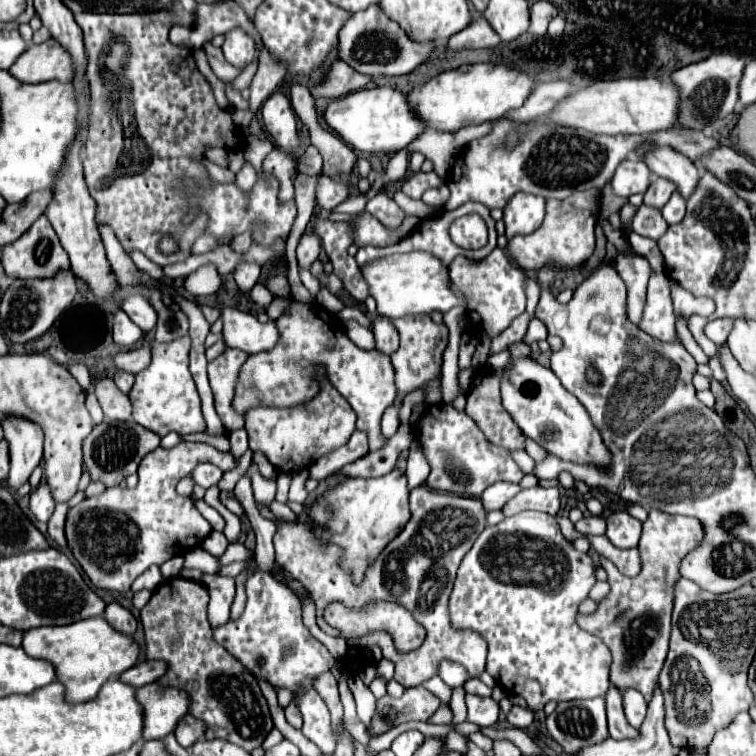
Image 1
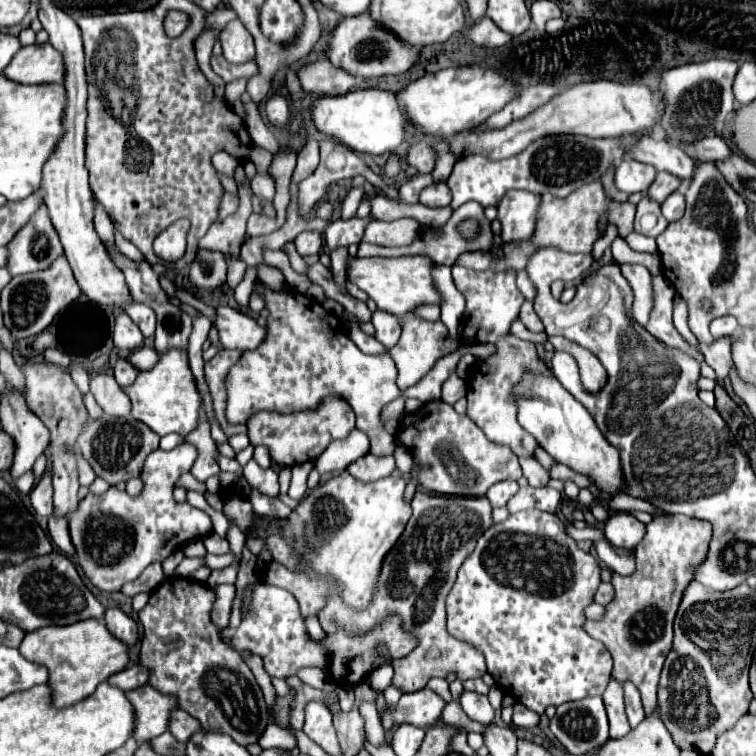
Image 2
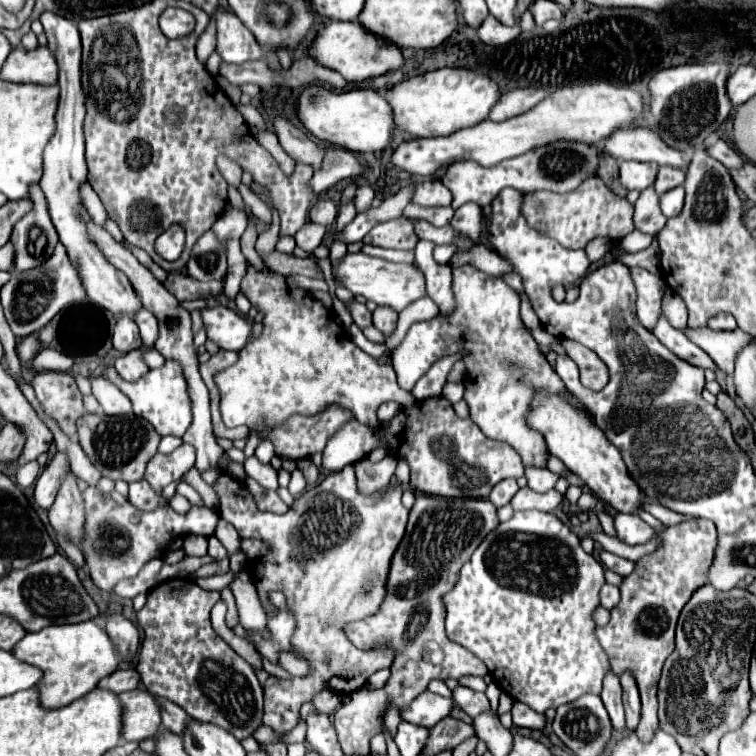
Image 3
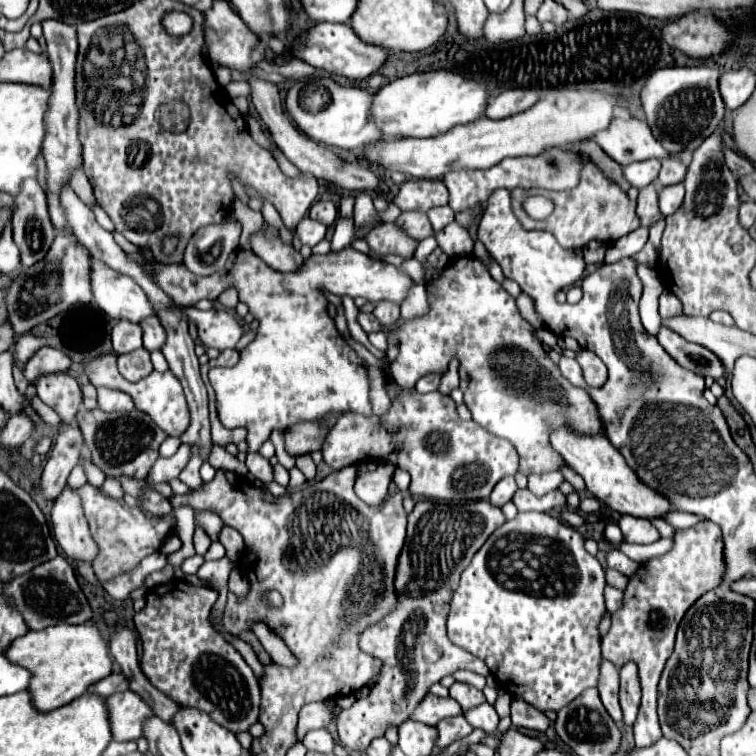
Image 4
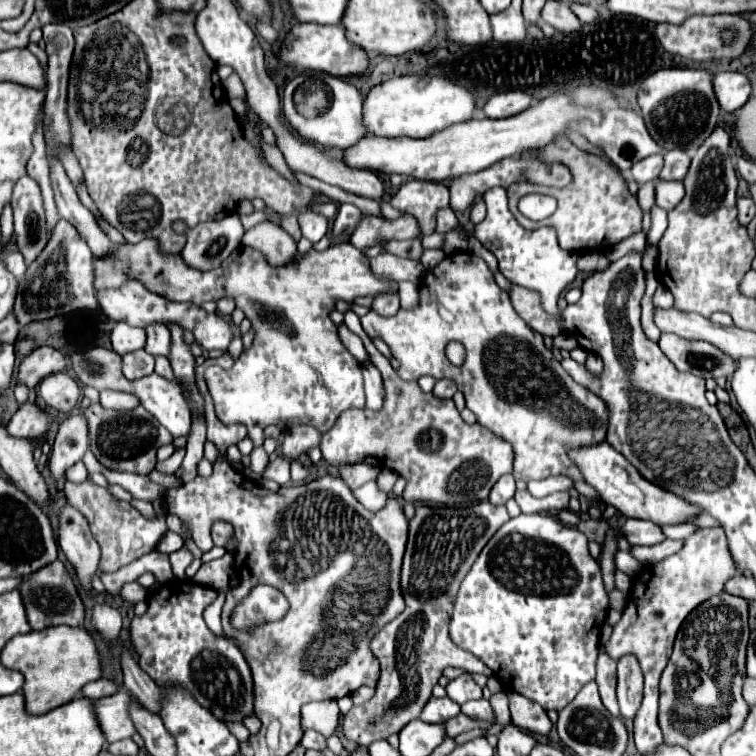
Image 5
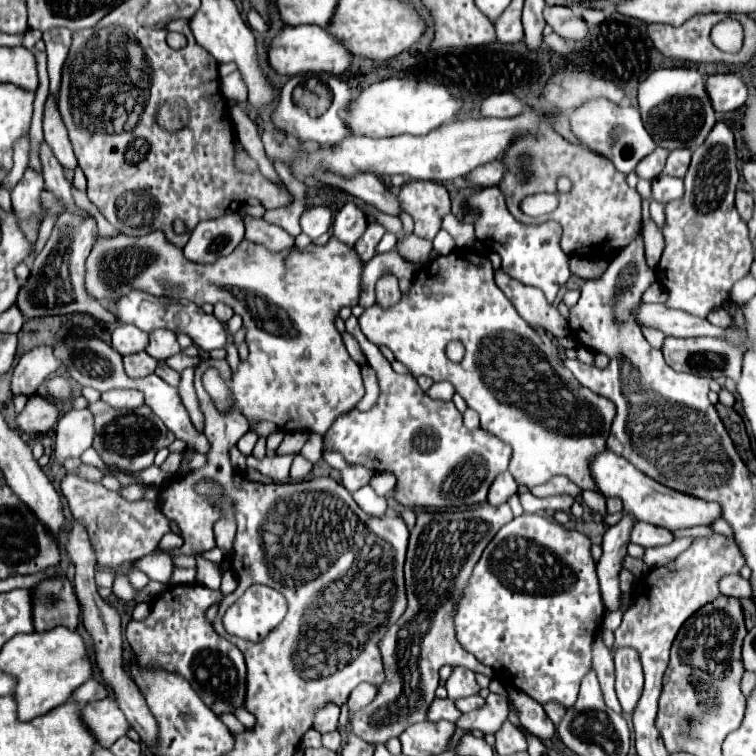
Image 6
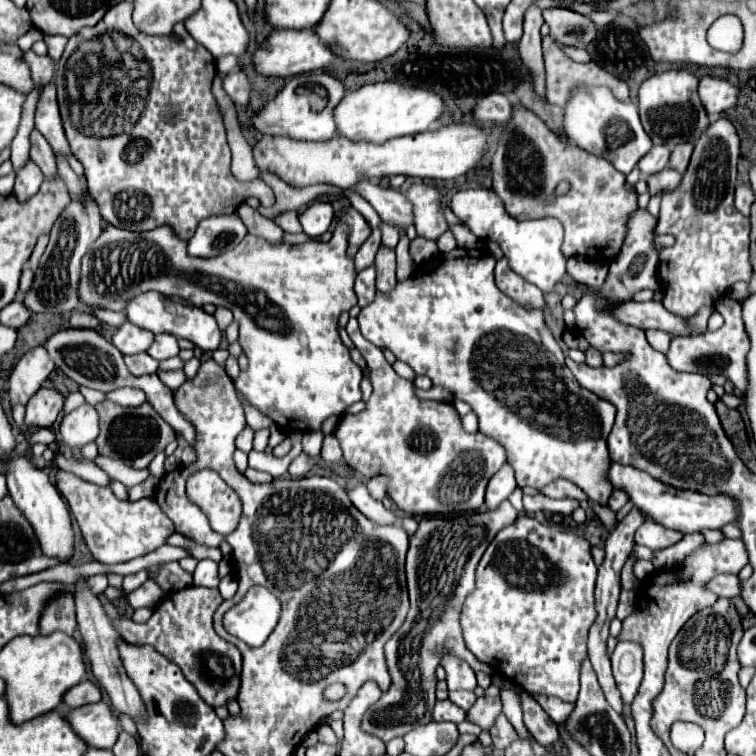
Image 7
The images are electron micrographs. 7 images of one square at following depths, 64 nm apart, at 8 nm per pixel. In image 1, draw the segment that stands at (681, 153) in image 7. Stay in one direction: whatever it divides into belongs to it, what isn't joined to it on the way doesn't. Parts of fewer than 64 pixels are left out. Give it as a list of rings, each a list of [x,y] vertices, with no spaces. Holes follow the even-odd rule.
[[[656,178],[656,180],[648,186],[648,190],[646,190],[646,194],[644,194],[644,204],[660,210],[660,208],[664,208],[664,204],[668,202],[668,198],[672,196],[674,190],[676,190],[676,186],[674,186],[672,182],[666,182],[664,178]]]

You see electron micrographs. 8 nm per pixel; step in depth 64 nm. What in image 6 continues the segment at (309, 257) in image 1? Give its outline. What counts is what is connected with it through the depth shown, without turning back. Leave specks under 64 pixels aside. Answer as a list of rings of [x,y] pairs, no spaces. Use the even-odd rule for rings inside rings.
[[[326,206],[308,208],[308,210],[304,210],[304,214],[300,218],[302,232],[308,234],[312,240],[316,240],[324,232],[328,232],[330,224],[332,224],[332,210]]]

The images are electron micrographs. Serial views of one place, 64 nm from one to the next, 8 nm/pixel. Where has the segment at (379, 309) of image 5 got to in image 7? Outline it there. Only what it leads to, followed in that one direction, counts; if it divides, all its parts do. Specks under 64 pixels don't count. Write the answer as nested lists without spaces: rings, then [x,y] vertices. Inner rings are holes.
[[[380,248],[380,252],[376,254],[376,270],[378,270],[378,278],[376,278],[376,290],[380,292],[392,292],[396,286],[396,256],[394,250],[388,248]]]

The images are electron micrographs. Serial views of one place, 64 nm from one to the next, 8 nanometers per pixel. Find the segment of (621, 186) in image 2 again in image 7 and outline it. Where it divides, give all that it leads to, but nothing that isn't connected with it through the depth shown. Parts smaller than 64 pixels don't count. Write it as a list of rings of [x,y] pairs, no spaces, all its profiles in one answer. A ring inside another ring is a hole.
[[[654,146],[650,150],[650,154],[646,154],[640,162],[638,168],[642,172],[642,176],[652,176],[660,170],[664,170],[668,166],[668,158],[670,158],[670,148],[666,146]]]

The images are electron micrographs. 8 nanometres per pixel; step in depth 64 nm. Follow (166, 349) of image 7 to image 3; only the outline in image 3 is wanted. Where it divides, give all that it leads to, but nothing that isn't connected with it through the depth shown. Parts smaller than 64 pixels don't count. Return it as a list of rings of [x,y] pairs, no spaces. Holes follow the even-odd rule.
[[[140,308],[140,310],[134,312],[132,316],[134,316],[132,320],[134,320],[134,322],[138,324],[138,328],[140,328],[144,346],[146,346],[146,348],[154,346],[154,342],[156,342],[156,338],[158,338],[158,322],[156,322],[154,314],[152,314],[150,310],[146,310],[146,308]]]

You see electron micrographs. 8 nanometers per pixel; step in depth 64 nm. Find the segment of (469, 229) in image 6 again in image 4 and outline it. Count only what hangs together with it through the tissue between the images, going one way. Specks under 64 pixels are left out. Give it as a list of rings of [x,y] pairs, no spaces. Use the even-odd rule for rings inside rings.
[[[440,206],[440,208],[432,208],[430,212],[426,212],[426,216],[430,218],[434,230],[442,230],[444,226],[448,226],[454,220],[454,212],[450,206]]]

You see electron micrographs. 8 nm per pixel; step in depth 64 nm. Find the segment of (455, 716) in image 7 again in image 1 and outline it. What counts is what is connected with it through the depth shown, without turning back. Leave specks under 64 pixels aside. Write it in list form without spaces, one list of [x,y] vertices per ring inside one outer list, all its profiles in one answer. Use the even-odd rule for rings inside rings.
[[[422,686],[406,688],[400,698],[386,694],[376,702],[376,712],[366,728],[368,736],[380,736],[402,722],[424,722],[438,710],[438,706],[440,700]]]

